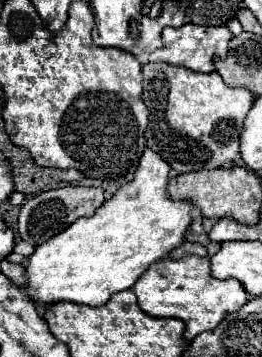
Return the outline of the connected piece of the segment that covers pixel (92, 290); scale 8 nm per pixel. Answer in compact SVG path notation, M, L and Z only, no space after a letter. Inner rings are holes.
M145 148L139 168L135 172L135 178L131 184L117 190L117 194L107 200L97 212L89 218L79 218L69 228L65 228L55 238L49 238L49 242L43 242L35 248L35 252L25 260L25 292L31 296L31 300L39 308L47 308L47 304L71 300L75 304L87 304L87 306L103 306L111 294L129 290L133 282L157 260L165 258L175 246L179 246L185 238L185 230L191 224L191 208L189 202L173 202L167 194L167 182L169 182L169 166L163 162L163 158Z

